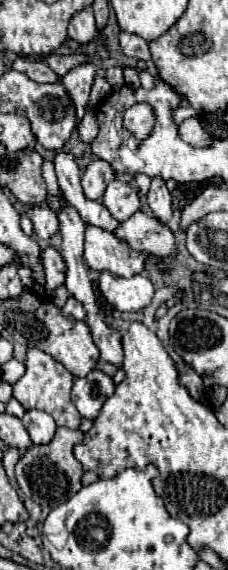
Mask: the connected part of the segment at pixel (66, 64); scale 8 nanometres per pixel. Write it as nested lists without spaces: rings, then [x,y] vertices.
[[[48,54],[48,56],[44,56],[44,62],[52,68],[52,72],[56,72],[56,74],[62,78],[62,76],[64,76],[68,70],[72,70],[74,66],[78,66],[78,64],[82,64],[82,62],[88,62],[88,58],[82,56],[82,54],[70,54],[70,56]]]

